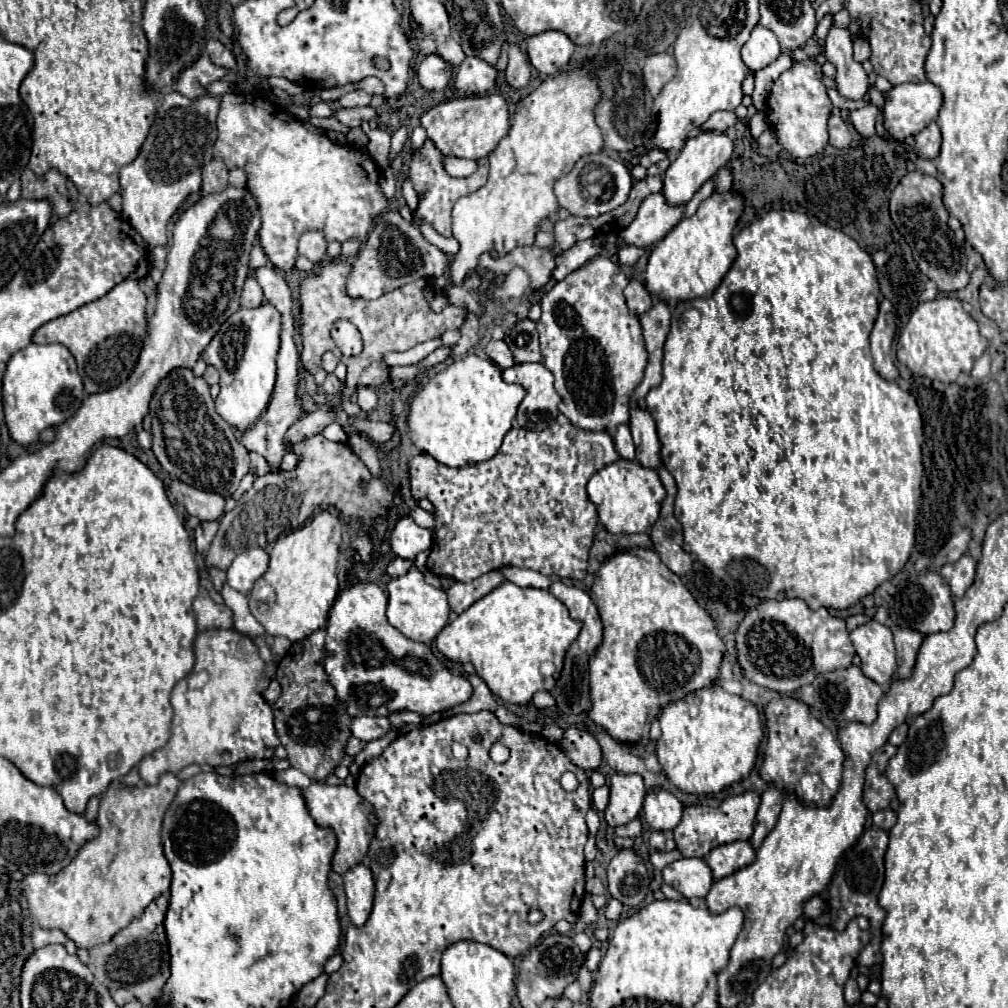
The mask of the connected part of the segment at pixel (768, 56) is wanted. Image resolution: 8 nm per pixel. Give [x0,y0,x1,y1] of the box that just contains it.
[742,24,780,72]

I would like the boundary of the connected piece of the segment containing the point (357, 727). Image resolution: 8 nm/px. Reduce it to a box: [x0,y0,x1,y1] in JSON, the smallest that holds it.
[352,716,392,742]

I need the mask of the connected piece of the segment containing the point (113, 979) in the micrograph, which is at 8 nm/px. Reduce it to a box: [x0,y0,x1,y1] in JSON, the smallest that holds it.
[88,896,170,1004]

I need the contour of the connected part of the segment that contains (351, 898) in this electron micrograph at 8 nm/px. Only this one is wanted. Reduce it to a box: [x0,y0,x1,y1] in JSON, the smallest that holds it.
[344,864,374,926]

